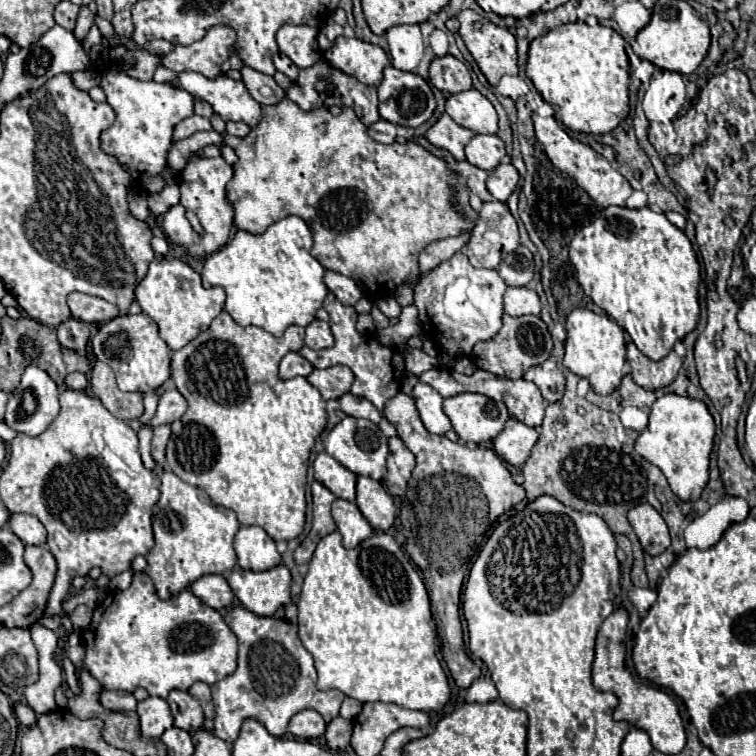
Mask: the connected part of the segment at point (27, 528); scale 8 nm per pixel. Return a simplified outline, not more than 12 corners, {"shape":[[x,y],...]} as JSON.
{"shape":[[10,514],[8,526],[24,544],[46,544],[32,514]]}

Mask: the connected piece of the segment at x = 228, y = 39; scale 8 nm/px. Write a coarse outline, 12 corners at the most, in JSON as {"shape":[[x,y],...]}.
{"shape":[[214,26],[200,42],[176,46],[162,64],[216,78],[236,34]]}

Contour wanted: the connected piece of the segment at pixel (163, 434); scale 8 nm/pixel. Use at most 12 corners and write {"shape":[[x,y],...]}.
{"shape":[[170,424],[154,428],[152,458],[166,464],[164,450],[170,438]]}

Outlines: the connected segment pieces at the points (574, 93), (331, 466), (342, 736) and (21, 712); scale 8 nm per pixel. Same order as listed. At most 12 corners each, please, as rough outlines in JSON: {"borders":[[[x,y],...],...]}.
{"borders":[[[562,24],[530,44],[526,74],[574,132],[630,112],[624,38]],[[328,452],[314,460],[314,478],[354,502],[356,474]],[[336,716],[326,726],[326,744],[334,752],[350,746],[352,722]],[[18,704],[16,718],[24,726],[36,722],[36,714],[30,706]]]}

